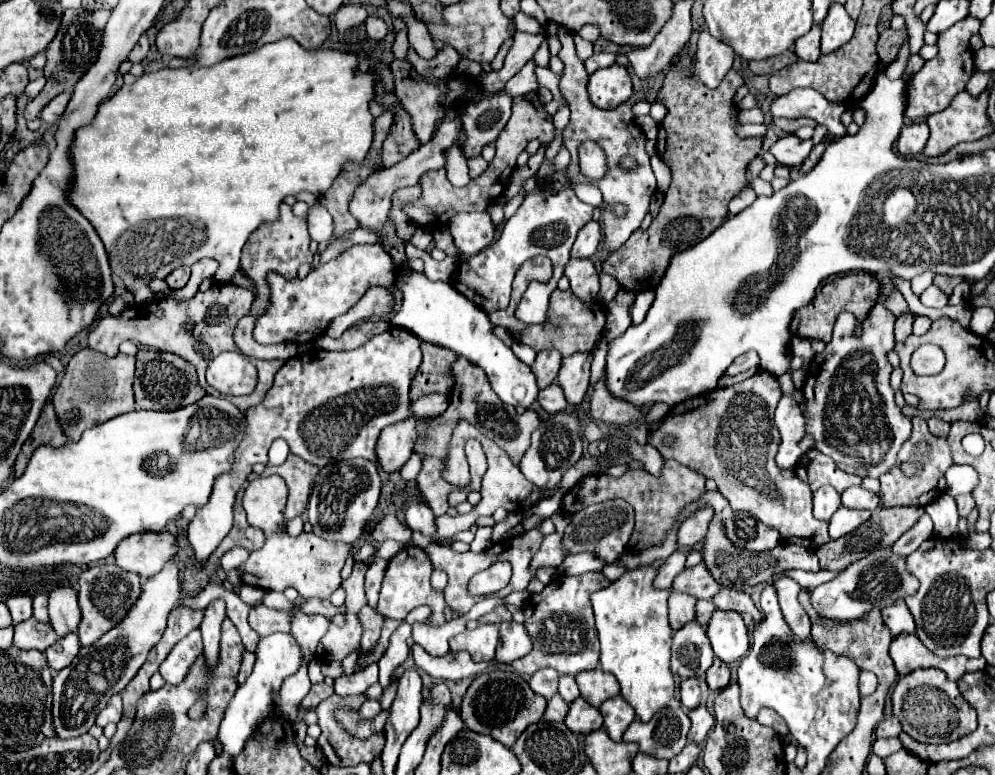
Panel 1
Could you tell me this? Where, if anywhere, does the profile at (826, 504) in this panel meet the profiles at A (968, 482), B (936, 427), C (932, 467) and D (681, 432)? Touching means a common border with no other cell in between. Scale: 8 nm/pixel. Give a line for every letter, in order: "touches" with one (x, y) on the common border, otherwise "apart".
A: apart
B: apart
C: apart
D: touches (813, 513)

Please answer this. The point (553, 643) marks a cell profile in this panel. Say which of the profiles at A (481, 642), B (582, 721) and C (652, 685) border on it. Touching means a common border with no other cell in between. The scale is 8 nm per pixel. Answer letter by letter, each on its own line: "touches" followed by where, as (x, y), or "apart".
A: apart
B: apart
C: touches (594, 621)

